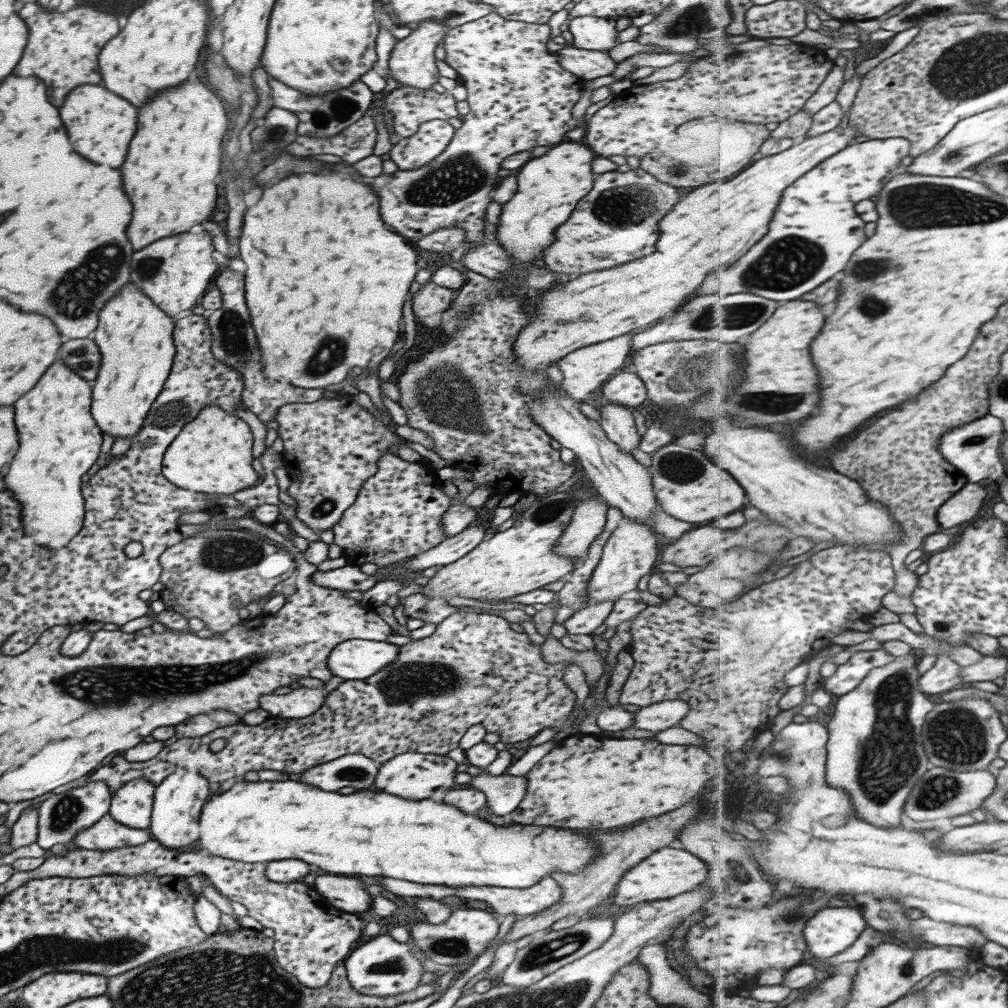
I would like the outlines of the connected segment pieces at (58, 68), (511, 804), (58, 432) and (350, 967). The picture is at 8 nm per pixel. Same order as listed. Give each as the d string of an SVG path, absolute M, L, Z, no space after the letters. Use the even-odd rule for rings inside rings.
M26 2L17 7L19 18L27 28L27 44L21 60L13 68L15 76L35 76L45 84L47 100L61 106L65 94L79 84L99 84L97 54L101 46L117 34L117 20L93 8L73 8L71 12L43 12L37 4Z
M481 770L471 777L468 785L483 793L485 804L492 814L506 819L522 800L525 782L525 776L509 776L506 773L491 776Z
M59 360L47 368L31 392L13 404L19 448L3 484L21 508L21 536L31 538L35 546L65 547L82 526L81 476L95 462L101 444L101 434L89 416L89 402L89 384Z
M382 931L362 946L351 951L342 962L343 971L350 985L360 993L371 996L391 996L411 991L419 985L423 969L416 952L411 952L411 943L400 944Z

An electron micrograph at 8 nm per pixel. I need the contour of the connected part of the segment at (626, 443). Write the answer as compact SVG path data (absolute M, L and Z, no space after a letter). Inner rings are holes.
M607 402L600 407L598 413L598 423L607 440L615 444L620 454L631 455L632 451L638 448L640 436L629 407Z

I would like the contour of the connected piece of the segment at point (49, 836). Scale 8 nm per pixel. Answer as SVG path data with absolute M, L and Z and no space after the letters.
M101 780L86 782L79 788L74 787L67 791L53 794L46 800L40 802L36 808L37 814L37 846L43 850L49 850L51 846L63 844L71 847L71 842L78 836L79 832L90 828L95 822L98 822L103 816L108 814L111 801L111 792Z

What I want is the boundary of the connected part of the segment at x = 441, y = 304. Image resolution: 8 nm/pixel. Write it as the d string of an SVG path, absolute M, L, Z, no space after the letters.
M428 280L410 297L412 314L415 318L423 318L445 311L450 306L450 297L449 289L437 286Z

